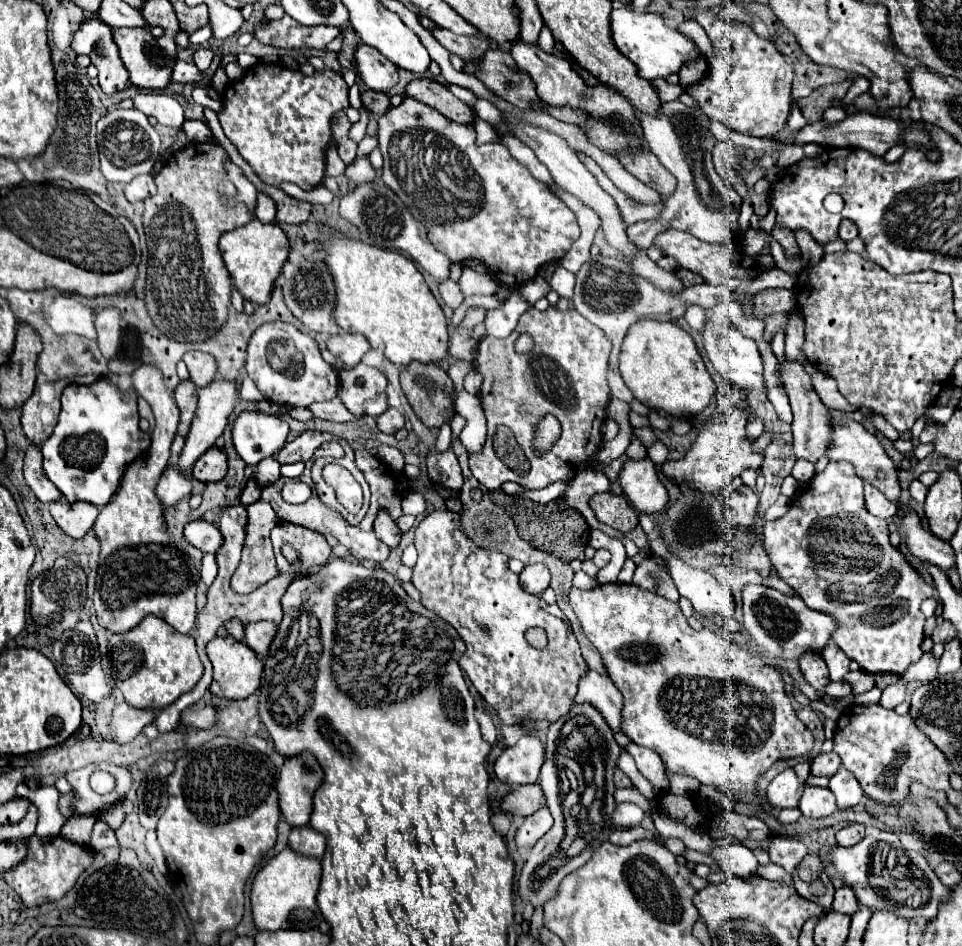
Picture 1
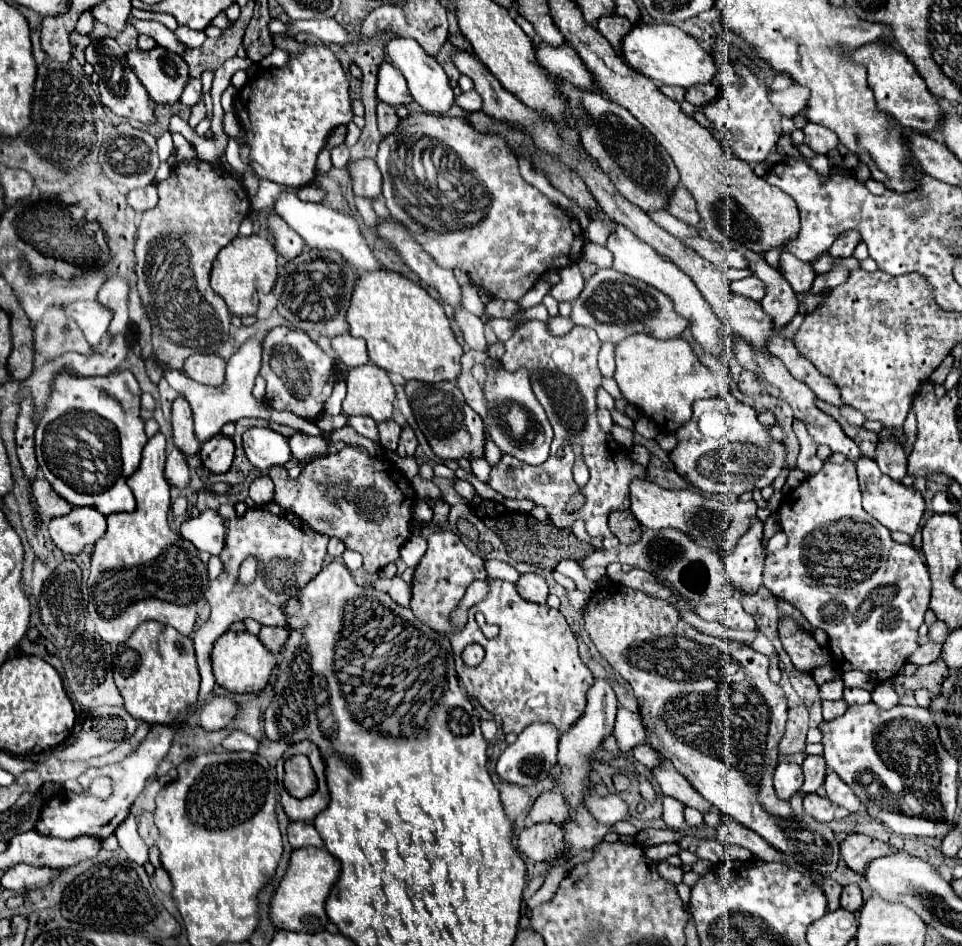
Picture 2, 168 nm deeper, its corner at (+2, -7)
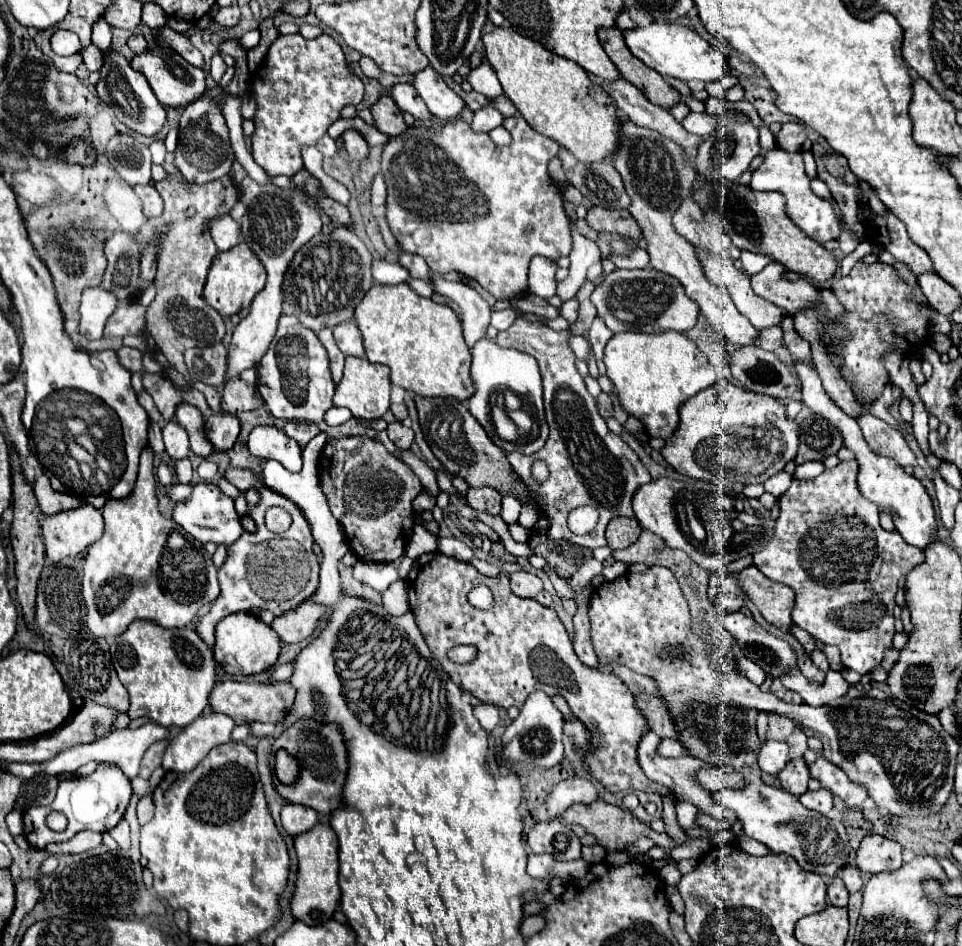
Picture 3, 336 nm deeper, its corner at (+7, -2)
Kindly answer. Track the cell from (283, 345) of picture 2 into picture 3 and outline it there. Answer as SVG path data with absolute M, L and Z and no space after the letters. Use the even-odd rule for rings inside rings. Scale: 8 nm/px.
M281 315L279 329L267 353L259 361L259 393L271 415L285 421L321 423L329 407L333 407L335 383L331 381L329 357L313 331L303 327L295 315Z

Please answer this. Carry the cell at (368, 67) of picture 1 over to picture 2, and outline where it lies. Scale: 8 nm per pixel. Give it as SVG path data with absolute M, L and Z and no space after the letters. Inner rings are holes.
M382 62L378 68L376 96L380 102L386 102L390 106L400 106L400 104L412 102L412 96L406 86L406 78L390 62Z

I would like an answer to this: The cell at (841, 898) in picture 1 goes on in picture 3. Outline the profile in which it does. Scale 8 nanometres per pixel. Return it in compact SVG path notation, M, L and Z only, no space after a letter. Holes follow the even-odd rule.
M847 865L843 871L841 871L841 879L845 881L849 893L855 893L863 887L863 877L861 877L861 871L855 867L855 865Z

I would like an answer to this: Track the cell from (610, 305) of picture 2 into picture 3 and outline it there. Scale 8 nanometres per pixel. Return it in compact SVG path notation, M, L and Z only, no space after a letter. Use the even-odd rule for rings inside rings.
M615 269L607 275L605 283L591 295L593 305L605 319L613 333L637 331L637 333L665 333L665 331L689 331L699 317L699 305L685 295L683 285L661 271L647 269Z

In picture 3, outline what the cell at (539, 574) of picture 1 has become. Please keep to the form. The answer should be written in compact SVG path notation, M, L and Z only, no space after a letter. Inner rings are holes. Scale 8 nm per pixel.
M529 571L511 573L511 591L519 597L535 597L543 589L543 581Z

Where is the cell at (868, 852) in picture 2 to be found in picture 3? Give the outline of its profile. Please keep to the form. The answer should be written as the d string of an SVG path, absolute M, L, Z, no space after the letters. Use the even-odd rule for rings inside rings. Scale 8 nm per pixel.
M869 835L861 841L855 863L863 873L897 871L903 865L901 851L903 847L897 841L885 839L881 835Z

